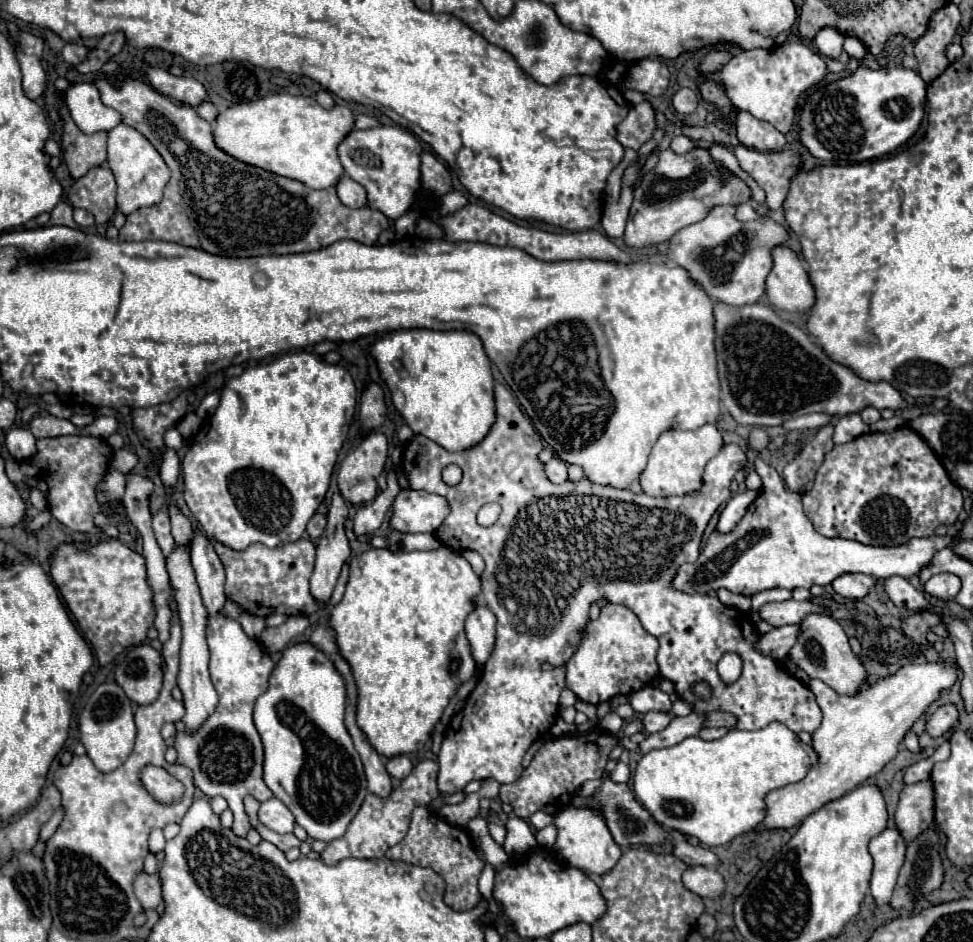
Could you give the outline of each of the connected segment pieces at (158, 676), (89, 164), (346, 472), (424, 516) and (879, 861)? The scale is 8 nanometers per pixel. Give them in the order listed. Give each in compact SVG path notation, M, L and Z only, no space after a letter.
M151 645L129 649L115 669L115 681L137 705L149 705L163 685L163 659Z
M63 115L63 137L61 149L65 165L73 179L83 177L89 169L99 167L107 159L107 133L97 131L93 135L85 135L73 123L69 115Z
M369 433L339 465L337 485L345 501L363 505L377 497L377 477L385 467L387 439L383 433Z
M403 489L391 511L389 527L399 533L435 533L449 515L449 505L441 495Z
M885 829L879 837L873 837L869 843L869 853L873 855L873 877L871 877L871 895L877 905L889 903L897 873L905 859L905 839L897 829Z

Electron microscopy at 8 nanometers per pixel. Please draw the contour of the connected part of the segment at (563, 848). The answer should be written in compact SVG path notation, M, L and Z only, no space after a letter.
M565 807L561 813L553 817L553 825L557 827L559 835L553 845L553 849L559 853L561 859L565 859L567 865L577 867L585 873L597 873L603 875L605 871L613 869L613 865L621 857L619 845L613 841L609 827L605 825L605 817L601 817L599 809L589 809L589 807Z

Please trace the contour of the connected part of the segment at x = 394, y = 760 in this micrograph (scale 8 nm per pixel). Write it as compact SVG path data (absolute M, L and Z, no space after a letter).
M397 755L397 757L391 757L385 767L387 767L387 771L389 771L391 777L395 777L395 779L405 779L405 777L411 773L413 763L409 761L407 755Z

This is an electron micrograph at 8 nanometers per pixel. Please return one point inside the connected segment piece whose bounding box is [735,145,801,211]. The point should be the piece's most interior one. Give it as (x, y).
(773, 172)

